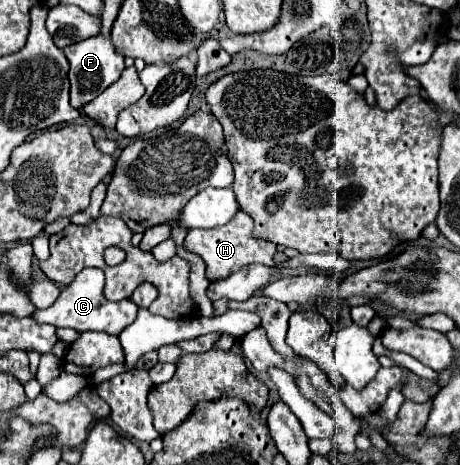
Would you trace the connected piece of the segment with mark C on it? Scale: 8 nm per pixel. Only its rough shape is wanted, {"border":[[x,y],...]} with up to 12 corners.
{"border":[[84,269],[42,323],[118,335],[138,315],[132,299],[108,301],[104,273]]}

